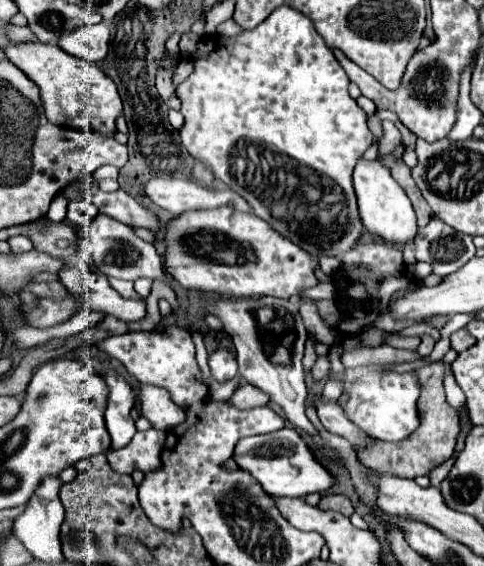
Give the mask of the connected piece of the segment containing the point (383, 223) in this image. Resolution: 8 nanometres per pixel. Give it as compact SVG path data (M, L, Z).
M360 159L354 169L354 191L358 197L358 211L360 211L362 225L370 235L390 245L406 245L416 237L418 225L416 225L414 207L408 195L404 193L404 189L390 175L388 167L376 161Z

